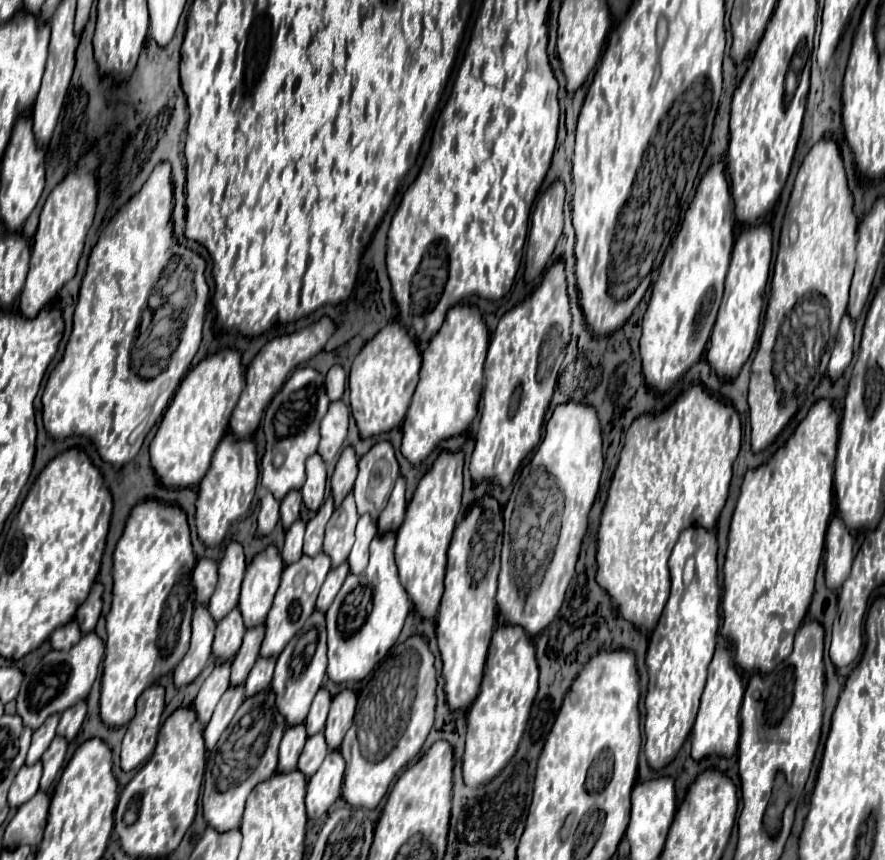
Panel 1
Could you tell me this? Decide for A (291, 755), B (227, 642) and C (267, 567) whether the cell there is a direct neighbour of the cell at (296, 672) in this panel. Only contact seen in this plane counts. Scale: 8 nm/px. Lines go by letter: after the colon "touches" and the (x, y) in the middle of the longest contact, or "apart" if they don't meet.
A: touches (294, 726)
B: apart
C: apart

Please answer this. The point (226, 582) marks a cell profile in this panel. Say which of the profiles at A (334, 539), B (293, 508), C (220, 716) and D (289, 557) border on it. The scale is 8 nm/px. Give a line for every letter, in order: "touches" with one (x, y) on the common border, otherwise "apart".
A: apart
B: apart
C: apart
D: apart

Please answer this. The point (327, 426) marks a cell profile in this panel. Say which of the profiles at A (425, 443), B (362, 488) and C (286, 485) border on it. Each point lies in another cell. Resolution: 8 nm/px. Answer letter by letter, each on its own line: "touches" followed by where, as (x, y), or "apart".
A: apart
B: apart
C: touches (319, 427)

